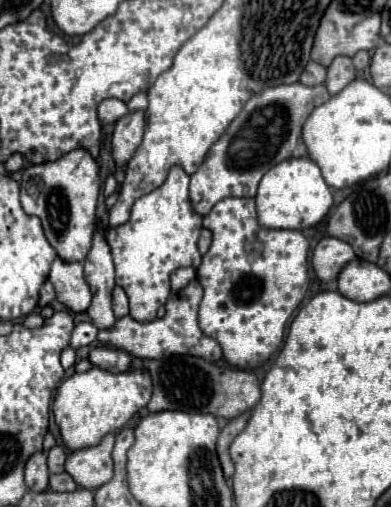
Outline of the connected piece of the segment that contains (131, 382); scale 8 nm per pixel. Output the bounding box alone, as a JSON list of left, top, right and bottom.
[53,369,151,451]

